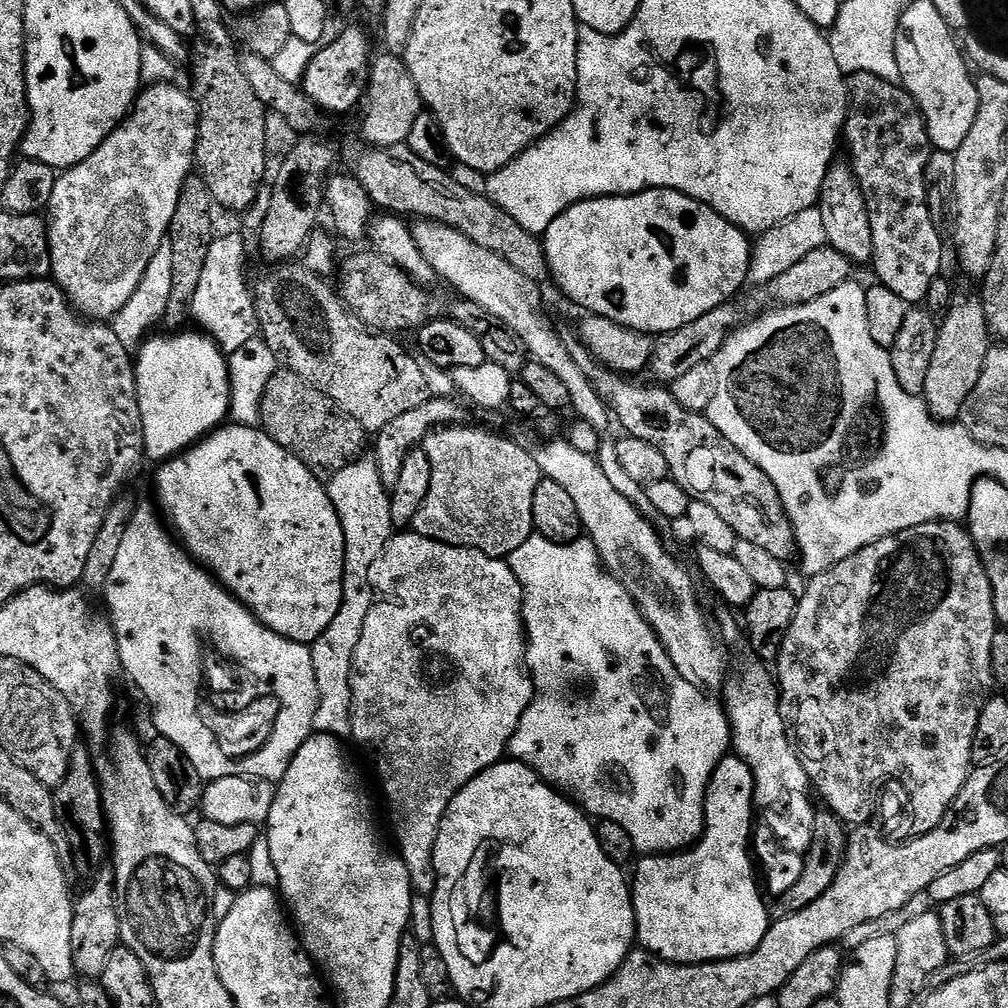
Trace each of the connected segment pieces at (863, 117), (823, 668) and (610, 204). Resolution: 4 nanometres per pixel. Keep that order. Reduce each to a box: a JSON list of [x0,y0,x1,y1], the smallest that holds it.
[[843,72,944,306],[774,520,998,826],[542,188,754,334]]

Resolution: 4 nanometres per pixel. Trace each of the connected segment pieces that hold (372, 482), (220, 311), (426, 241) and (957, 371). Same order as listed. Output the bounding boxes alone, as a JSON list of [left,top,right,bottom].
[[312,458,394,740],[192,234,259,355],[411,218,610,433],[922,295,990,422]]

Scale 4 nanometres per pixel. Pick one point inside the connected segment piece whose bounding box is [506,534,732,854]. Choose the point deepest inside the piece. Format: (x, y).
(672, 735)

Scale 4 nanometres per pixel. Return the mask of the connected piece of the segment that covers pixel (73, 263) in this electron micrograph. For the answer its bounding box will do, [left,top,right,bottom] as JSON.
[46,82,200,322]

